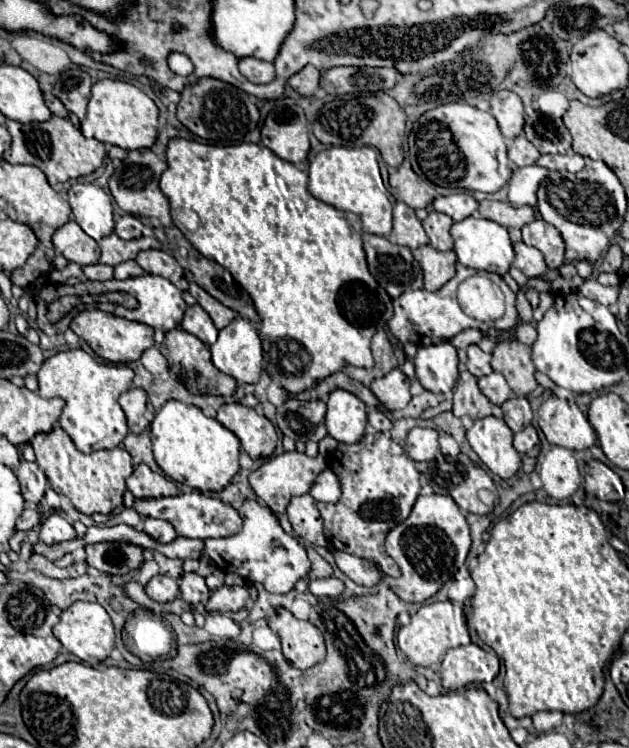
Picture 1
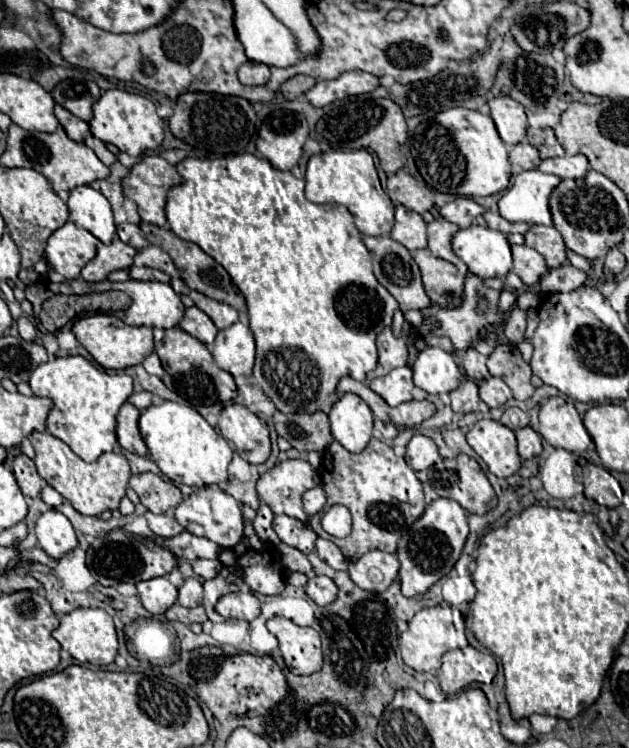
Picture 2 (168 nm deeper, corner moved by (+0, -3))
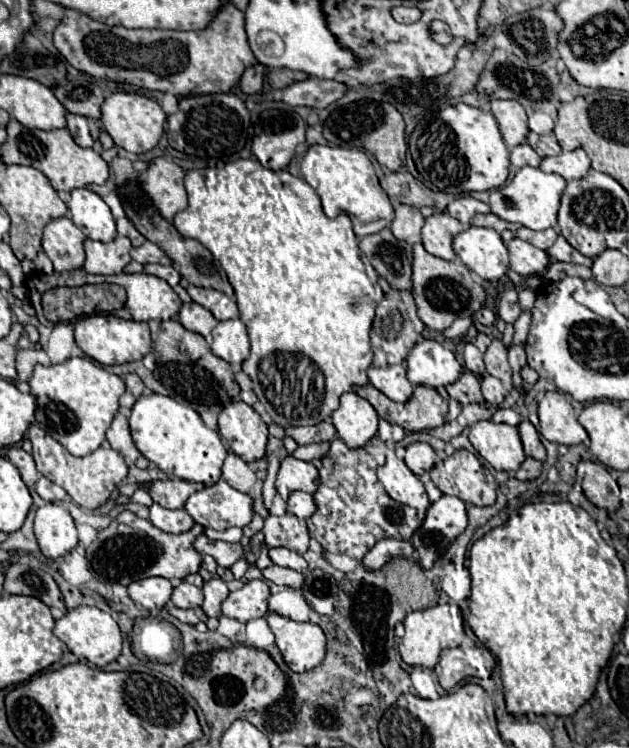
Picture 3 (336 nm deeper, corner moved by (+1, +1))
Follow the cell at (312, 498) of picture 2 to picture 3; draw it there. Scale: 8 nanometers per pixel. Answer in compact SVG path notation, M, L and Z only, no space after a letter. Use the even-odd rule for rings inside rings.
M295 492L289 496L287 500L287 512L289 514L295 514L297 518L309 518L313 512L315 512L315 502L313 502L313 496L311 494L303 494L303 492Z

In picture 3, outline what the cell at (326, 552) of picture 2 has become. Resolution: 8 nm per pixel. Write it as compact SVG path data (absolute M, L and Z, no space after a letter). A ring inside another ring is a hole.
M287 456L285 460L281 460L281 468L279 468L275 486L277 486L277 492L285 500L295 490L313 494L319 488L319 472L311 462L303 462L293 456Z

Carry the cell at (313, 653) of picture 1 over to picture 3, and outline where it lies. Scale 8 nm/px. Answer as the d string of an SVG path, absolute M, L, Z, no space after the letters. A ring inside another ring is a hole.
M269 612L265 618L275 634L275 644L281 650L285 664L293 672L305 672L323 662L325 634L317 624L291 622L291 618L283 618L275 612Z

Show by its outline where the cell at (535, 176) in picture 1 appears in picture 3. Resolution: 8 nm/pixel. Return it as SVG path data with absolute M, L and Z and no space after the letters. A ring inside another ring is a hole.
M525 166L515 174L515 178L509 184L491 192L489 206L491 206L491 212L495 216L499 216L501 220L519 222L531 230L555 228L557 226L559 200L561 200L565 186L567 186L567 182L559 174L545 174L539 168Z

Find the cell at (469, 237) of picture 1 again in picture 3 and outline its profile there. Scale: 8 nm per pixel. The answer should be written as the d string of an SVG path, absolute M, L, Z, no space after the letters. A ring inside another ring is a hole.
M471 226L455 236L453 250L483 280L499 280L509 268L507 246L491 228Z

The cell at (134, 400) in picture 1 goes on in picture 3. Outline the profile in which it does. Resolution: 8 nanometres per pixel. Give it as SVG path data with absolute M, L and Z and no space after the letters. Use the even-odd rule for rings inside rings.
M117 414L111 428L107 430L107 440L111 444L113 450L117 450L127 464L133 464L137 468L147 468L149 466L149 460L135 448L133 440L131 440L131 434L129 434L129 422L123 414Z

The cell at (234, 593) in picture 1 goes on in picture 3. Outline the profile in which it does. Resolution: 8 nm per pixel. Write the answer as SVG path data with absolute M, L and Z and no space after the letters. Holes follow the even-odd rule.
M251 580L241 590L235 590L227 596L223 602L223 614L239 622L249 622L267 614L267 600L269 586L263 580Z

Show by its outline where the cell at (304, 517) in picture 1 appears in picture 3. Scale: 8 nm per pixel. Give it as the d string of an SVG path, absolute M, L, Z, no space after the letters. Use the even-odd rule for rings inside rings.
M271 514L265 520L263 534L265 534L265 542L269 544L269 548L283 546L299 554L305 554L309 548L307 526L293 514L285 514L285 516Z

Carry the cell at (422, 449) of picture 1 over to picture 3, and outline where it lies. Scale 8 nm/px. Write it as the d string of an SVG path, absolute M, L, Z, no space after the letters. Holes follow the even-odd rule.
M415 442L411 446L407 446L407 454L405 454L405 464L407 468L421 476L425 472L429 472L437 462L437 454L435 450L429 446L429 444L423 444L423 442Z

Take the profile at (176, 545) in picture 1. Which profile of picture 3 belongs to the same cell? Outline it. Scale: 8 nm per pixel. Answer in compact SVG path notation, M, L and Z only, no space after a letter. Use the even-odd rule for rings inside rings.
M199 536L195 540L195 550L199 554L209 554L217 560L219 566L223 568L231 568L237 560L243 558L243 546L231 544L231 542L221 542L221 540L209 540L207 536Z

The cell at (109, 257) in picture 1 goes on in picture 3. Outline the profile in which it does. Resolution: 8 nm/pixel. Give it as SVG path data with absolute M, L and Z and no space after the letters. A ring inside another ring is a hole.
M117 236L113 242L95 242L85 240L85 264L83 268L89 274L121 274L131 262L129 256L131 242L129 238Z

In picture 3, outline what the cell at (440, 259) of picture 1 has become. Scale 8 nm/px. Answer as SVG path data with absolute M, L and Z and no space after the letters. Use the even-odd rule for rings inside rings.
M423 244L413 246L413 298L421 322L431 330L445 330L457 318L469 318L487 304L487 294L473 272L459 262L447 262L429 254Z

